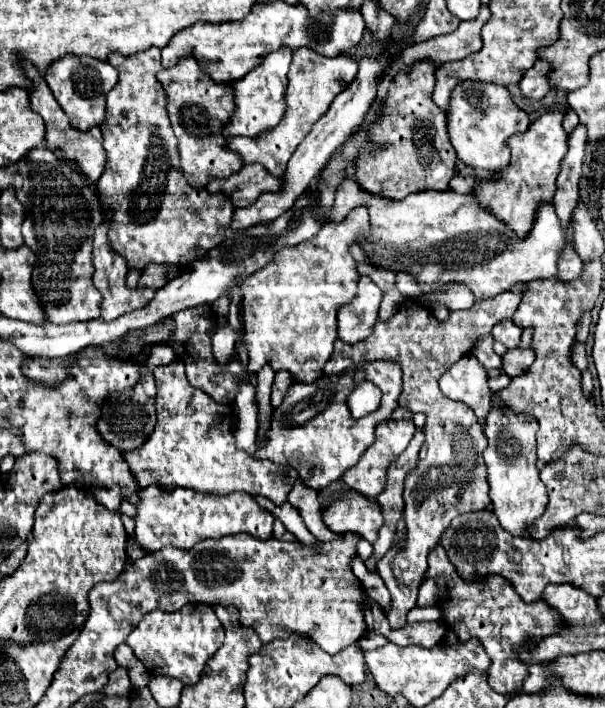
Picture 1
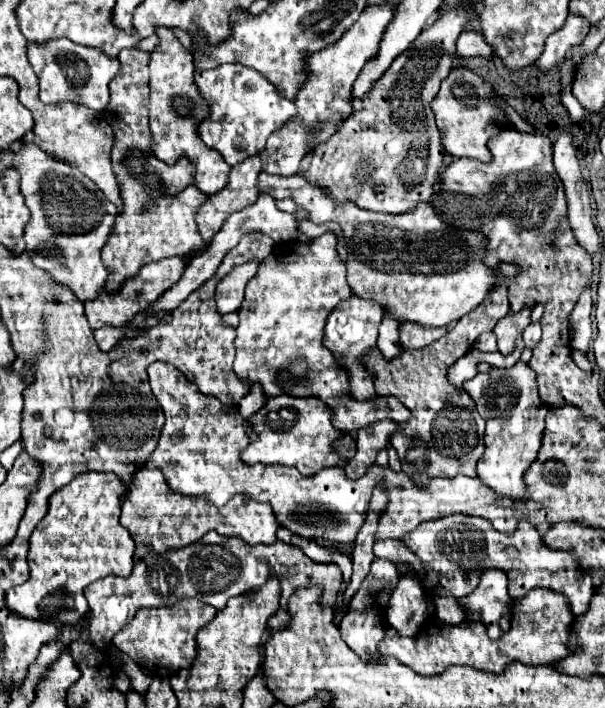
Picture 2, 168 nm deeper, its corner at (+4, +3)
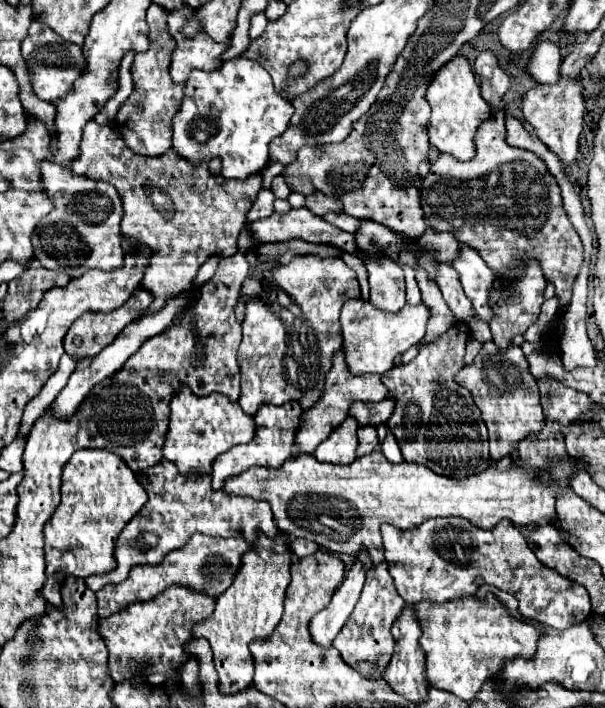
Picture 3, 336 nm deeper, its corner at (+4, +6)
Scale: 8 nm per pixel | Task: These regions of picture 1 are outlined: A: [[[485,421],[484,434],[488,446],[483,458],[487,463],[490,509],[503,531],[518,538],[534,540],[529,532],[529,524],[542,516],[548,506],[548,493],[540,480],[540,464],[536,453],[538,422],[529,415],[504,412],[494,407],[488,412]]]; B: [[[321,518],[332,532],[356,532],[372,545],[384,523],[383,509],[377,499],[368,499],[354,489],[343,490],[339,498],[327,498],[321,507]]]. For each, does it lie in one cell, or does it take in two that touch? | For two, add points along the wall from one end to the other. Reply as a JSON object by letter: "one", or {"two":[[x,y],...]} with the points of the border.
{"A":"one","B":"one"}

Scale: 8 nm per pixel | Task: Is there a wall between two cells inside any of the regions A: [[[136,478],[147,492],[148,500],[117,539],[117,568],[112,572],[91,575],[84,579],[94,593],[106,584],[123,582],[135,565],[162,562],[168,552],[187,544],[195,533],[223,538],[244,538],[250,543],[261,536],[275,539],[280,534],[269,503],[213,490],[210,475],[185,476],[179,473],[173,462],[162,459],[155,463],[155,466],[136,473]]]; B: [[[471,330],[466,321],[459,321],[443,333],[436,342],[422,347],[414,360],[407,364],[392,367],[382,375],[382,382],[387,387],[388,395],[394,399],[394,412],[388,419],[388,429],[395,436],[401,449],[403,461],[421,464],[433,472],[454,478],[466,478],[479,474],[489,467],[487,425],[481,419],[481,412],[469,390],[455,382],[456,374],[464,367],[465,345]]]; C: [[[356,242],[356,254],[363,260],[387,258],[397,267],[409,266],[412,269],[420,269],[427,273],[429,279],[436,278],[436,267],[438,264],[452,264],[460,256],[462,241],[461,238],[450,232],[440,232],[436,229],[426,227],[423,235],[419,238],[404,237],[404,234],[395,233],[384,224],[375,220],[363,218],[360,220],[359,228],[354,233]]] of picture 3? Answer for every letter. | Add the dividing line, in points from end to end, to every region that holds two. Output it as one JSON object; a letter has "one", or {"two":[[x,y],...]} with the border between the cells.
{"A":"one","B":"one","C":"one"}

